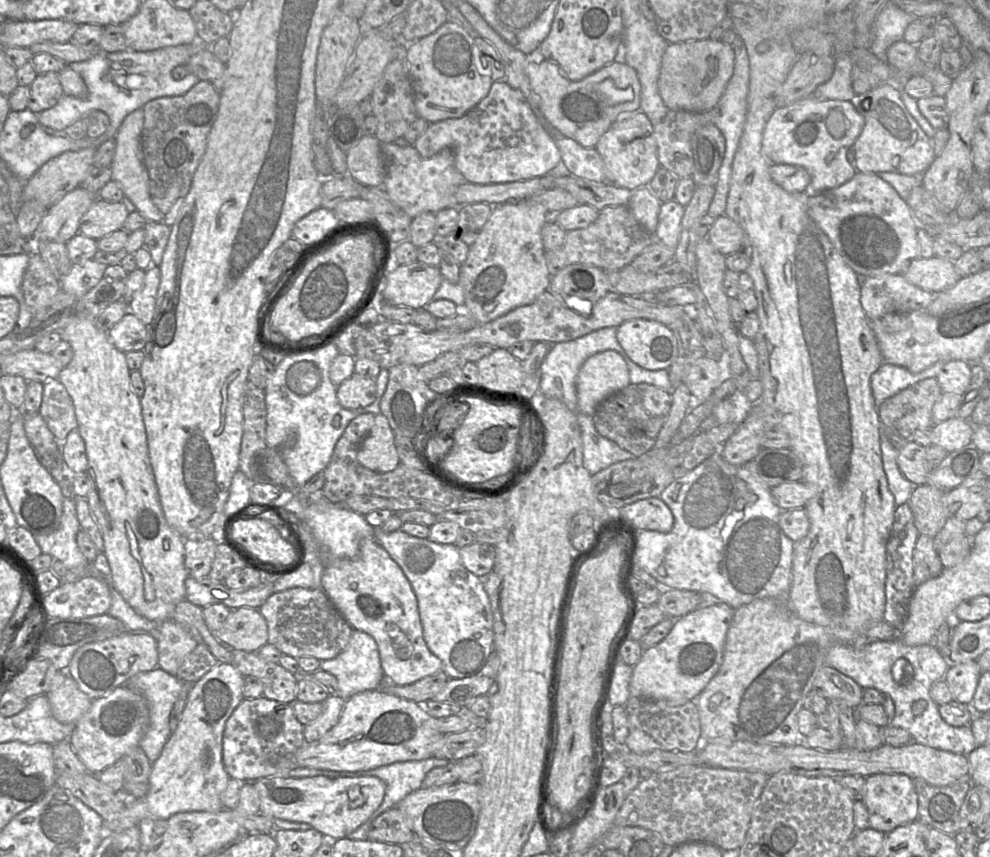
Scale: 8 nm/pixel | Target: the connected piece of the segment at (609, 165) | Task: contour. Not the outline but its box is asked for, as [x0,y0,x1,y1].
[594,110,661,190]

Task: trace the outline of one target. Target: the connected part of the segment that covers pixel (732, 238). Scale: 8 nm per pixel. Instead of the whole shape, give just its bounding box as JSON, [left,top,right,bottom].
[706,215,745,257]

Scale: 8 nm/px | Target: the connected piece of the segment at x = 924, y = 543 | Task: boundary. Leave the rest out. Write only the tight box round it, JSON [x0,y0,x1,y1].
[913,534,943,587]

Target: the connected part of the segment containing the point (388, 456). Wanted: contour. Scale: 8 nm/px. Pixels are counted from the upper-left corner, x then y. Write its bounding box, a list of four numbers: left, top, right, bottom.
[357,413,400,473]

